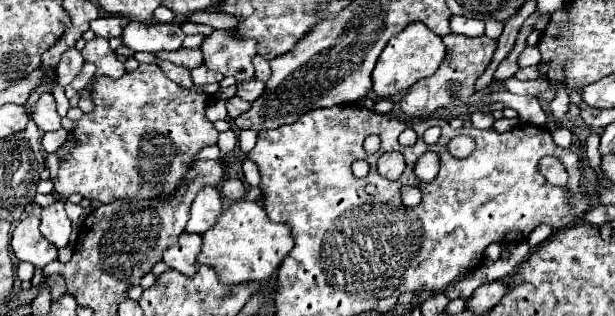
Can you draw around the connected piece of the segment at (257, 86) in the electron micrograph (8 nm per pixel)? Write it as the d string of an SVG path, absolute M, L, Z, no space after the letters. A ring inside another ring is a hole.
M249 80L249 82L237 84L237 96L247 102L253 102L255 98L259 98L263 90L265 90L265 84L261 80Z

